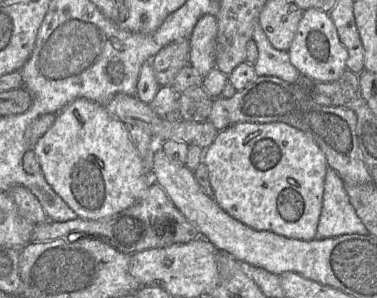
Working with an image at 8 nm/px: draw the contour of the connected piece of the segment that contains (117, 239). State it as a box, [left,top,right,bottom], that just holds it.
[31,182,200,255]

